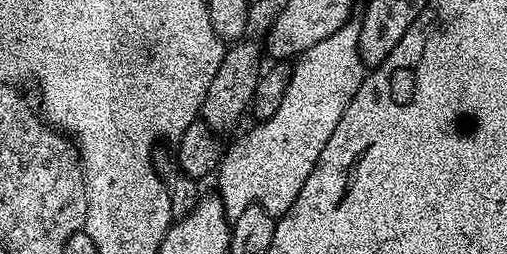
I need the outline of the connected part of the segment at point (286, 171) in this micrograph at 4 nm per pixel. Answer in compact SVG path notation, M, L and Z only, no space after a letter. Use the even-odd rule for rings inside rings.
M348 22L329 38L311 46L296 57L293 77L277 104L277 109L258 128L245 132L233 145L224 149L220 165L215 173L216 195L223 202L225 217L230 222L239 218L243 208L253 201L253 180L261 180L259 205L266 208L274 218L284 214L299 198L303 182L311 178L323 146L327 146L343 110L355 98L355 90L367 75L365 64L359 54L360 23Z

